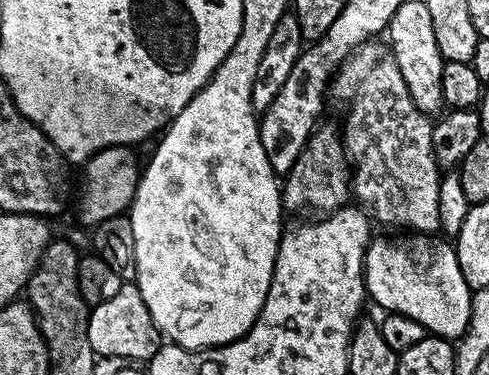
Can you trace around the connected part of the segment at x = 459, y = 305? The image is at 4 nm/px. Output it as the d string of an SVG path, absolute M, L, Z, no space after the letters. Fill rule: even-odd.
M392 235L396 237L380 237L368 242L368 250L364 256L364 284L366 293L369 298L372 297L381 305L381 310L389 313L401 313L402 315L410 315L410 319L418 319L418 323L422 323L422 327L429 334L443 337L445 339L459 339L468 332L468 316L472 313L472 294L473 290L469 289L466 279L462 279L460 268L458 267L458 255L455 248L450 247L444 241L439 241L436 235Z

